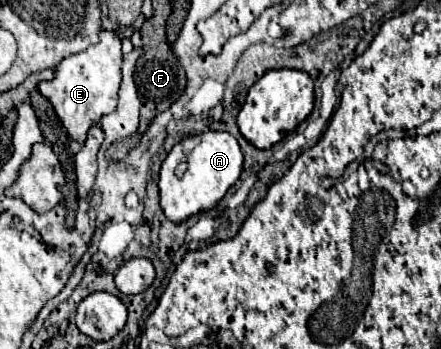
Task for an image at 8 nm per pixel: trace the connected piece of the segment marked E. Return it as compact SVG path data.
M100 31L100 41L96 45L90 45L86 51L62 59L54 67L54 79L38 83L40 93L54 105L70 137L84 141L88 129L94 127L106 113L112 113L116 109L118 89L122 81L120 63L120 39L114 31Z

